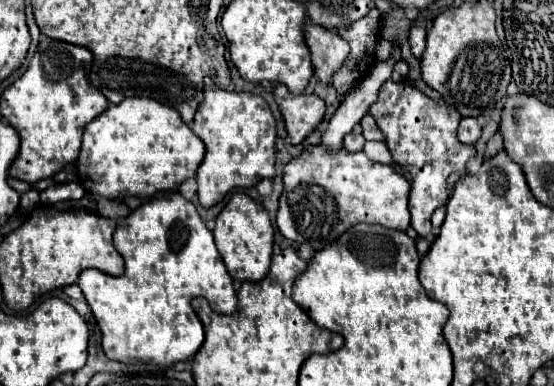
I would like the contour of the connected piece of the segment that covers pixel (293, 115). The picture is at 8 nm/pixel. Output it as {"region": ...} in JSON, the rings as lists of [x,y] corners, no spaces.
{"region":[[[276,84],[274,100],[284,116],[292,144],[304,142],[324,120],[324,100],[316,94],[290,94],[284,84]]]}

